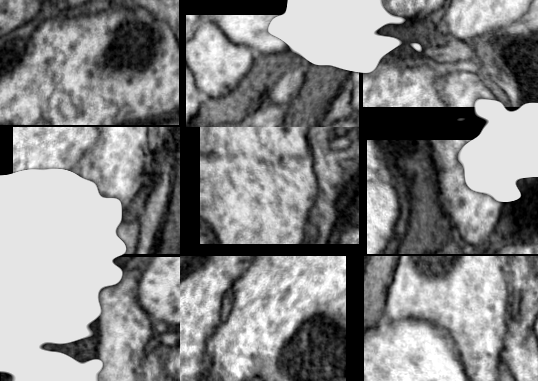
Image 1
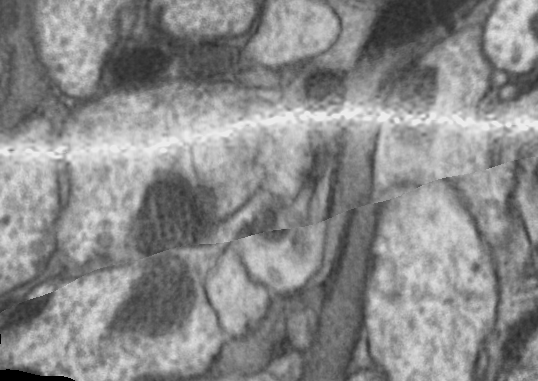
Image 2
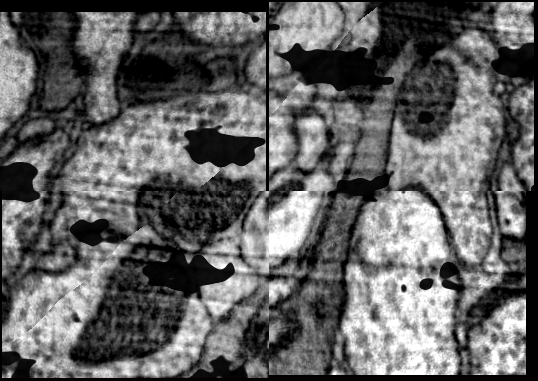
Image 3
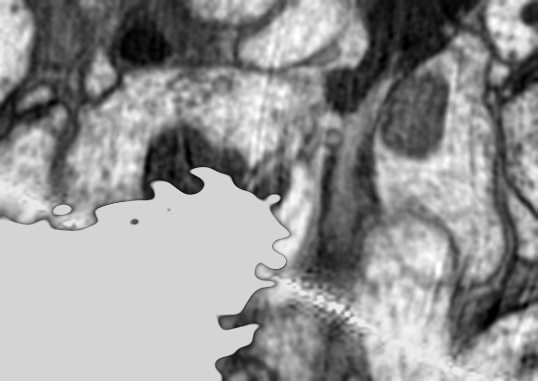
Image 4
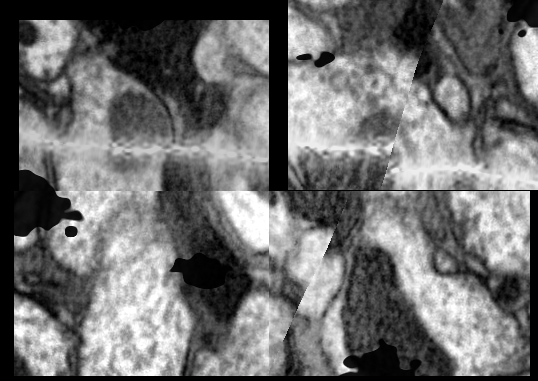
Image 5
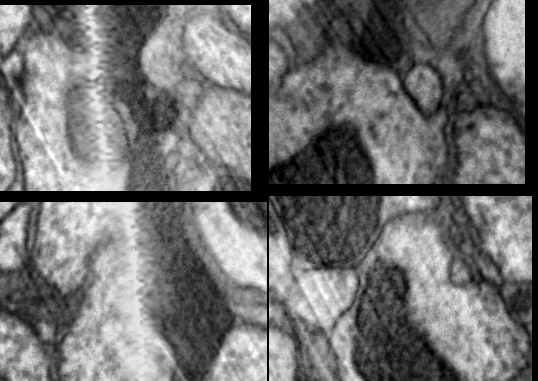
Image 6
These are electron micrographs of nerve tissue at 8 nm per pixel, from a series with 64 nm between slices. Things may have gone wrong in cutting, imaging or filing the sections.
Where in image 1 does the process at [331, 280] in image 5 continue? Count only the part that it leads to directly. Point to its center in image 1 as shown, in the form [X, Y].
[219, 67]

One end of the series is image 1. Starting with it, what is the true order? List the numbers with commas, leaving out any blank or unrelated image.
1, 2, 3, 4, 5, 6

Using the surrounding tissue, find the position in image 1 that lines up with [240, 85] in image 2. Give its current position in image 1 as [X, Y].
[439, 60]

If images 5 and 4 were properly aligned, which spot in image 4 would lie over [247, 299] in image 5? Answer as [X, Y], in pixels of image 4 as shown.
[312, 319]

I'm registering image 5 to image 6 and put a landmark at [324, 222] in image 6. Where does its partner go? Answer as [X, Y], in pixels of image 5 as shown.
[345, 182]

